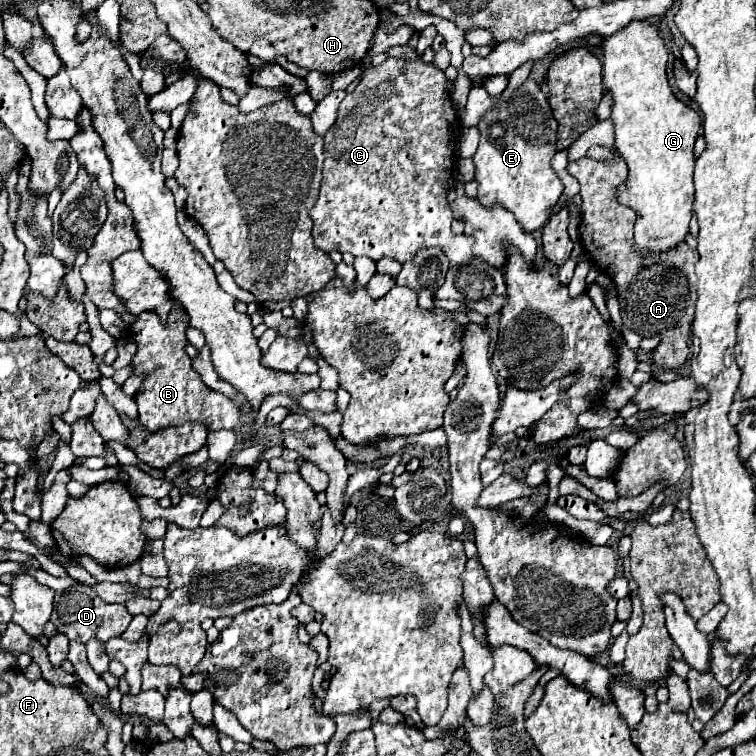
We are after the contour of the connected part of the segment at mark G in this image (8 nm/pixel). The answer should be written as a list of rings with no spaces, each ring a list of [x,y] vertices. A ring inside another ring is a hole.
[[[636,20],[624,30],[604,40],[602,74],[604,74],[604,90],[610,90],[614,96],[614,110],[612,110],[614,132],[616,132],[614,146],[628,164],[628,182],[620,190],[620,202],[628,204],[638,216],[634,226],[636,248],[650,252],[668,252],[678,248],[686,240],[688,224],[693,215],[693,172],[696,162],[694,142],[702,126],[698,112],[674,96],[666,76],[666,62],[668,62],[668,48],[658,28],[652,26],[648,20]]]

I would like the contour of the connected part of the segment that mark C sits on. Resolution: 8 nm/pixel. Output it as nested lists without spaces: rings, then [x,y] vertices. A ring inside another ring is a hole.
[[[388,58],[364,72],[358,86],[342,100],[338,118],[324,136],[324,178],[318,200],[310,210],[316,248],[368,256],[374,262],[392,258],[400,264],[410,262],[422,248],[440,248],[452,268],[466,266],[474,242],[472,236],[452,232],[450,222],[454,216],[446,198],[452,186],[458,134],[460,122],[446,92],[446,76],[434,64],[424,64],[420,58],[416,62]]]

